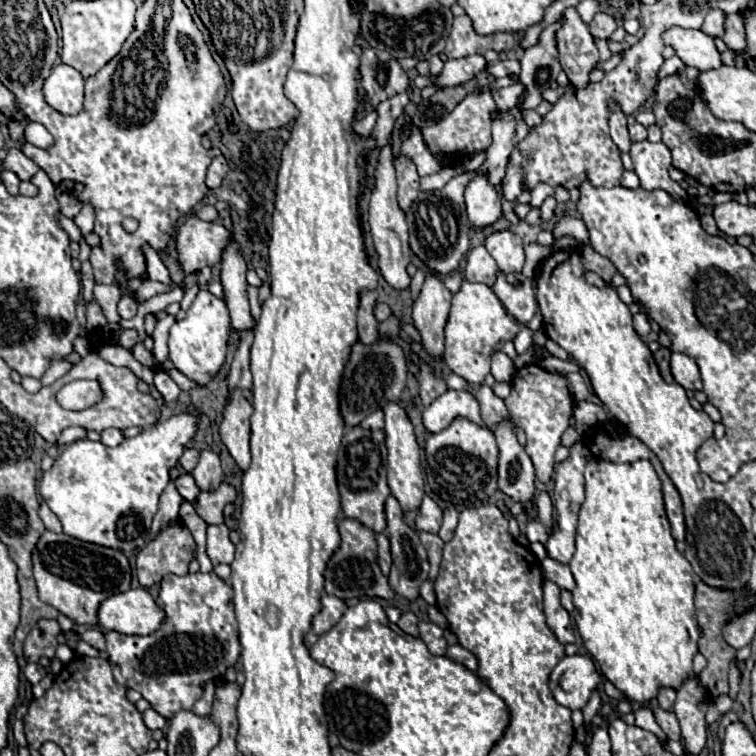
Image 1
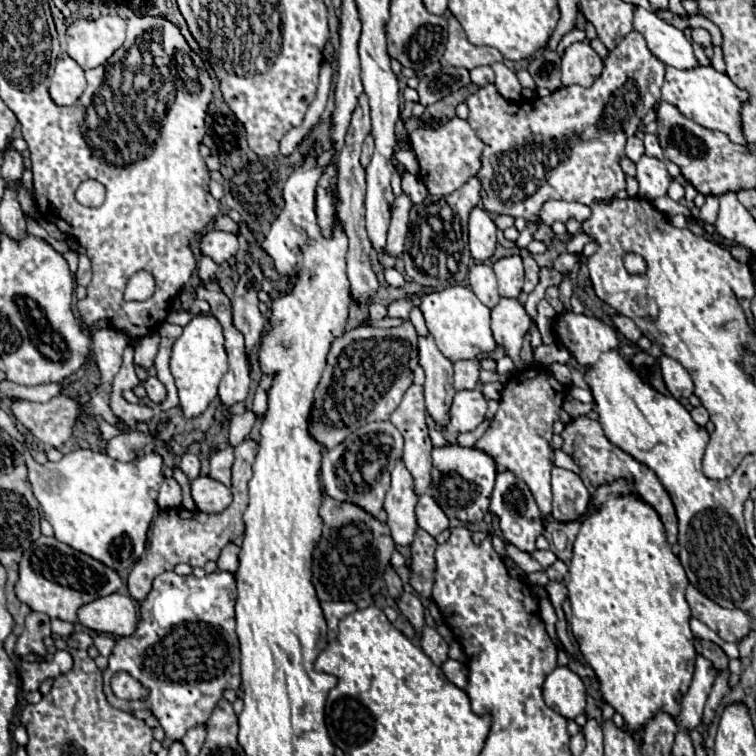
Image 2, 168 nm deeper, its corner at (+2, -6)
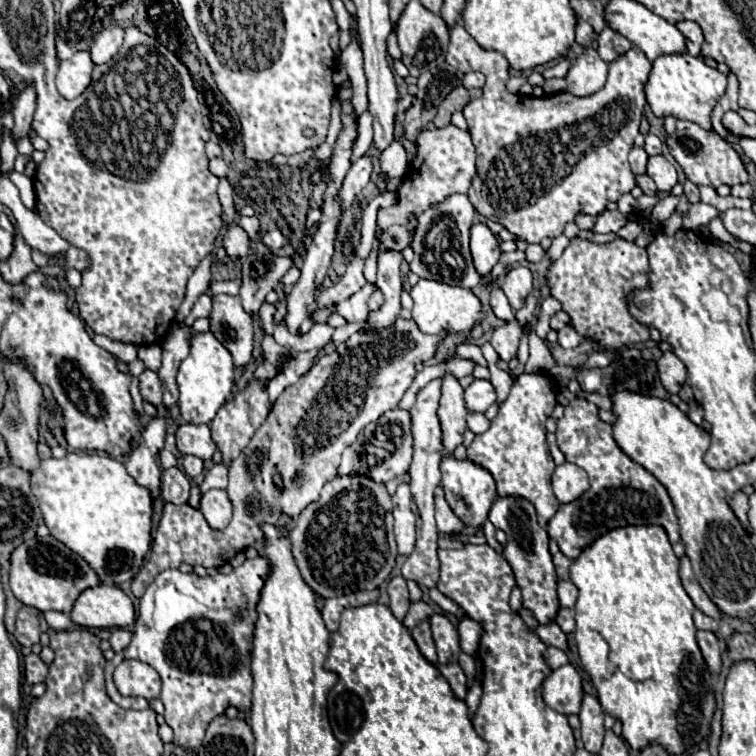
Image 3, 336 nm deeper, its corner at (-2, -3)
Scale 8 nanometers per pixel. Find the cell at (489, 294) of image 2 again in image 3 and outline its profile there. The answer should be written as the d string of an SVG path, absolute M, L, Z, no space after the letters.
M494 287L490 291L490 307L498 319L502 319L502 321L514 319L514 311L512 311L512 307L510 307L510 303L500 287Z

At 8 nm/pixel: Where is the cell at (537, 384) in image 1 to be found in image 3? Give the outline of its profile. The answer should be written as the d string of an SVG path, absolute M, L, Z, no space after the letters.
M522 373L516 377L510 395L500 405L498 415L492 419L492 427L476 435L468 447L468 459L482 465L492 473L498 485L498 495L520 495L534 503L540 525L558 511L558 499L552 493L550 477L554 461L548 453L544 423L556 407L556 385L542 373Z

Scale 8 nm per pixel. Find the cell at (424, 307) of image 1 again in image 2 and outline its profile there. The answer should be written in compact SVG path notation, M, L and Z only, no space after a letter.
M418 338L418 352L420 352L420 366L426 372L426 412L434 420L436 428L442 432L444 426L450 422L450 406L456 394L454 390L454 368L452 362L438 350L432 338Z

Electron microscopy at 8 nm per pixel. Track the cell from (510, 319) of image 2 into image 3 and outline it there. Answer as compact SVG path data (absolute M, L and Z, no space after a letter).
M512 319L512 321L504 321L504 325L494 329L490 343L502 361L510 361L518 351L520 337L522 337L522 327L518 325L516 319Z

